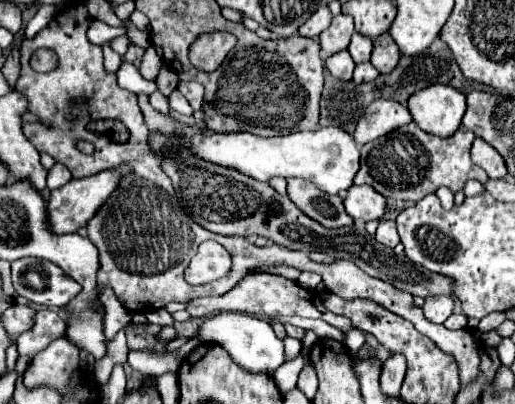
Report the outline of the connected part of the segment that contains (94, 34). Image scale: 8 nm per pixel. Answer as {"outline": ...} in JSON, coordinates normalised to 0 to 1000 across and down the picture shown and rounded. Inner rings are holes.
{"outline":[[[183,47],[173,64],[169,89],[179,109],[198,114],[204,104],[216,101],[223,92],[243,87],[247,72],[241,67],[221,69]]]}

